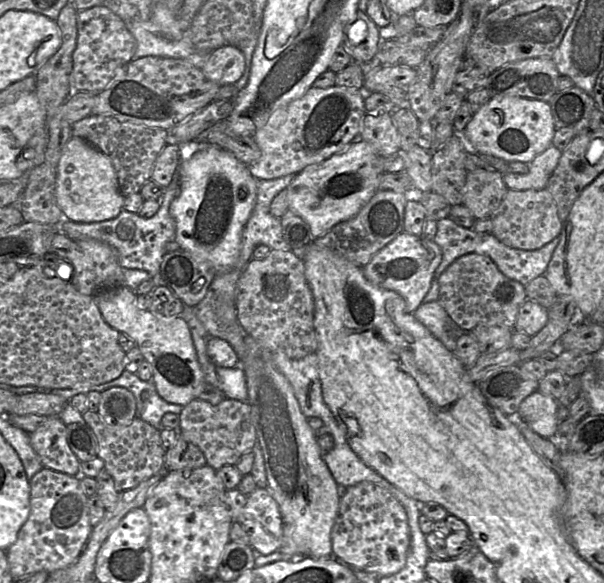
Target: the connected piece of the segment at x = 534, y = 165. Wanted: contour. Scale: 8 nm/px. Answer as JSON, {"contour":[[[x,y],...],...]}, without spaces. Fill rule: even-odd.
{"contour":[[[551,145],[538,154],[528,164],[529,171],[525,174],[505,173],[503,180],[508,189],[512,190],[540,190],[546,188],[549,177],[556,168],[562,151]]]}

